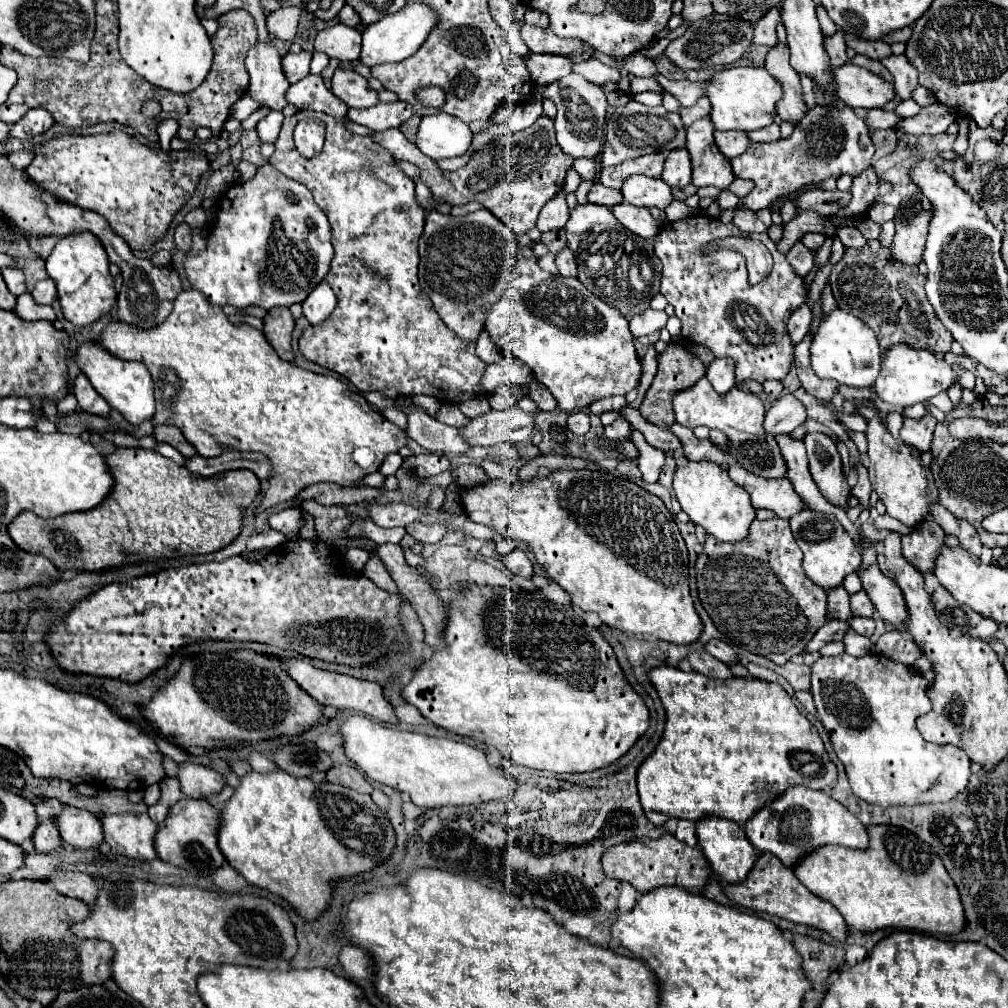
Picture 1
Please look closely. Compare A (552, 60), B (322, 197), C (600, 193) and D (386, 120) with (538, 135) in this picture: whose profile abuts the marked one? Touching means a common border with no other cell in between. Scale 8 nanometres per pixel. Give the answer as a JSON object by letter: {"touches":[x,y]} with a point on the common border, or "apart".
{"A":"apart","B":{"touches":[384,147]},"C":"apart","D":{"touches":[386,129]}}

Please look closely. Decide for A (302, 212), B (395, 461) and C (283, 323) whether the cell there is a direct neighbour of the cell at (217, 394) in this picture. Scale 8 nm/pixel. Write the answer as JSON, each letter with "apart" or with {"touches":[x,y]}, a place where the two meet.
{"A":{"touches":[206,298]},"B":{"touches":[385,458]},"C":{"touches":[274,349]}}

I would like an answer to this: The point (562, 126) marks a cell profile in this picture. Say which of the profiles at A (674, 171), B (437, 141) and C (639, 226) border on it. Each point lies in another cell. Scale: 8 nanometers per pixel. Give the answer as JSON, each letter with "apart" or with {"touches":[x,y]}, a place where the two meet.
{"A":"apart","B":"apart","C":"apart"}

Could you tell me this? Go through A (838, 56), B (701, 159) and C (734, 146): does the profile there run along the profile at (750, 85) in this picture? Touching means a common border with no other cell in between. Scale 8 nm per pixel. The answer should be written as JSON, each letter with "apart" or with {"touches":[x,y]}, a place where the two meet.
{"A":"apart","B":{"touches":[711,123]},"C":{"touches":[732,129]}}

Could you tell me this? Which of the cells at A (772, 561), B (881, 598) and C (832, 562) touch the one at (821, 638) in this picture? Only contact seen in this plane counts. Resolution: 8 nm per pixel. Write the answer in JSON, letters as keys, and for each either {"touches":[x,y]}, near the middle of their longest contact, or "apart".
{"A":{"touches":[815,633]},"B":"apart","C":"apart"}

